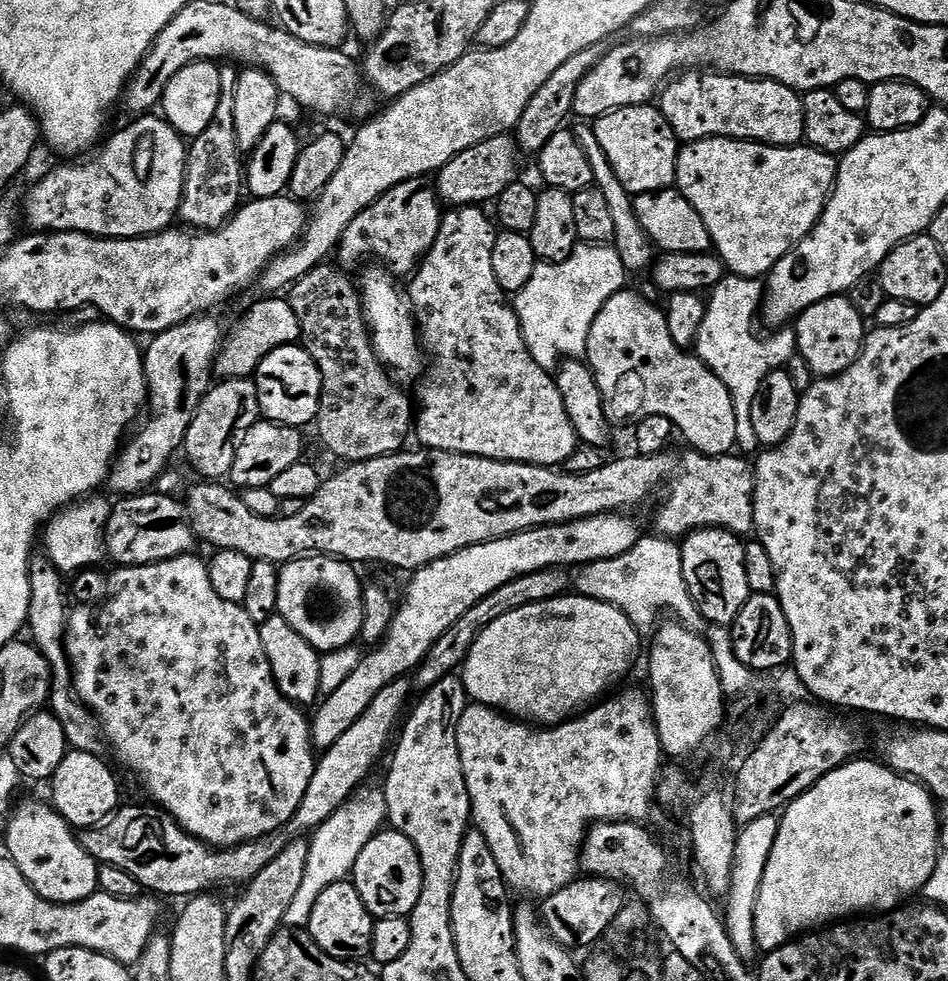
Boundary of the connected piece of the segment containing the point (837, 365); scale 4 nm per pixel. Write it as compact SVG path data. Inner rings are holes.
M847 295L831 296L810 306L794 321L797 353L806 358L813 377L823 378L842 374L860 356L866 339L865 317L858 314Z

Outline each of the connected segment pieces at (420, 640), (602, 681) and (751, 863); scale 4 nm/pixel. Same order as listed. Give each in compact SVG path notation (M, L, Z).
M609 514L606 516L591 516L586 520L575 520L569 524L547 524L541 528L531 528L518 534L503 536L497 540L487 540L481 544L475 544L469 548L458 550L446 558L438 558L426 566L415 569L411 573L412 581L408 584L408 589L404 592L404 601L399 601L398 607L393 614L393 621L390 622L389 630L383 640L379 641L377 652L361 655L358 666L346 678L346 682L335 685L328 697L323 697L322 703L315 709L316 717L313 715L310 720L312 729L312 742L317 749L327 750L350 730L358 718L362 718L364 711L378 698L378 690L390 686L390 682L403 680L409 674L415 673L416 669L423 664L424 660L430 654L434 642L470 610L470 606L478 606L482 598L494 594L498 586L506 586L506 582L514 582L514 578L534 574L538 570L547 568L566 568L575 569L577 566L585 566L590 563L598 562L602 559L618 558L619 555L626 554L628 550L642 537L642 531L632 520L627 520L624 514Z
M577 594L534 602L530 606L510 610L510 614L502 614L498 622L490 622L490 626L480 632L462 665L464 689L468 692L469 701L497 709L521 722L555 726L599 701L615 680L622 679L636 660L640 641L642 635L631 624L630 618L606 602Z
M765 818L743 825L736 837L736 861L732 871L732 885L726 897L728 909L723 910L722 919L734 950L745 962L755 961L758 956L754 930L756 903L762 886L762 874L766 874L766 862L770 858L770 850L774 850L774 838L778 838L779 829L779 819Z

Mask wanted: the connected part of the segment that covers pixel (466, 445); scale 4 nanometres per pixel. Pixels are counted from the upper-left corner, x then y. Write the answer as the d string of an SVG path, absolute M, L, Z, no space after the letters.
M469 206L467 208L453 208L449 207L447 211L443 213L442 219L440 221L440 229L438 230L438 238L434 242L432 249L428 251L428 255L424 257L419 268L416 269L414 275L411 277L412 285L407 285L406 295L409 300L412 302L412 307L414 309L414 315L416 318L416 323L418 325L419 331L422 333L423 343L426 345L427 355L430 357L430 364L432 360L432 377L425 382L424 385L420 388L420 404L418 400L418 407L414 412L414 436L415 439L420 439L425 449L431 450L433 452L457 452L463 456L481 456L487 460L509 460L511 464L539 464L541 466L564 466L569 458L576 452L578 449L578 439L575 432L574 426L570 422L570 418L566 414L566 408L563 406L562 394L559 392L559 388L556 385L553 373L547 372L542 366L538 366L538 362L534 360L530 354L530 350L526 346L524 341L524 335L520 329L520 319L516 316L516 309L510 303L509 297L502 290L502 286L498 282L498 278L494 278L494 242L498 235L497 225L494 223L493 217L488 216L483 207L480 206Z

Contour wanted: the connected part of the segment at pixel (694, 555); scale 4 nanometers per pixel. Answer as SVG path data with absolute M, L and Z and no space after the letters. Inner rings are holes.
M700 528L683 537L682 569L698 610L709 625L731 626L750 595L744 565L745 541L724 528Z

